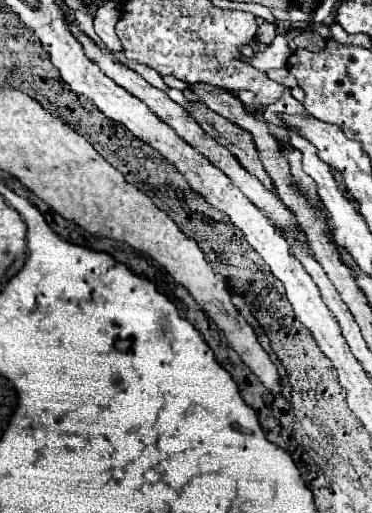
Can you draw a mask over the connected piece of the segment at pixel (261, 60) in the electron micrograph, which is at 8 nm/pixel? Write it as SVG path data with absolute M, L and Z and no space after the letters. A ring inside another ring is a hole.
M292 30L286 36L276 36L265 51L258 52L253 57L241 56L240 59L262 72L267 72L271 68L286 67L288 58L292 54L288 40L292 40L300 32L304 32L304 30Z

